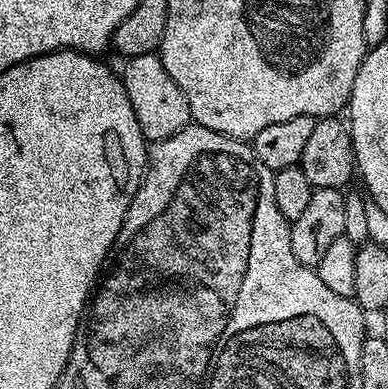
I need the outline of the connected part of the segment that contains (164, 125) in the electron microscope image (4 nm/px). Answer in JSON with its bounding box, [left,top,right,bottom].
[121,52,192,142]

